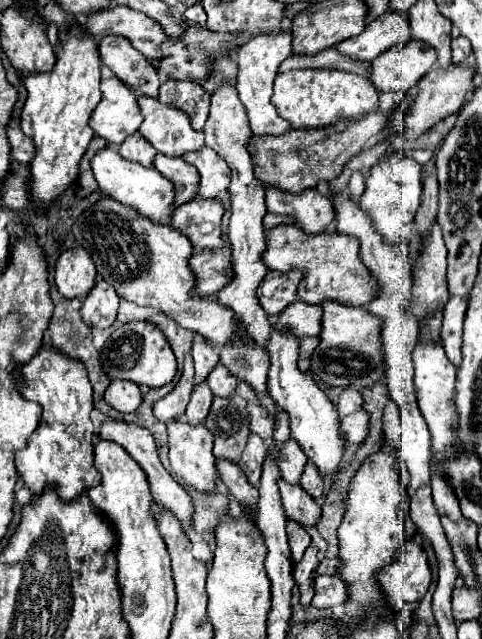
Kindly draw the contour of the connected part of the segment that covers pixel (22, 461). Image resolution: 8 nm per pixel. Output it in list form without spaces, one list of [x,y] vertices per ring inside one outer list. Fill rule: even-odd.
[[[40,348],[40,352],[20,368],[20,372],[26,382],[26,400],[42,404],[44,412],[34,436],[28,440],[28,446],[16,452],[18,476],[36,496],[52,484],[62,500],[72,502],[100,484],[100,476],[94,468],[94,426],[90,420],[94,406],[86,368],[58,350]]]

